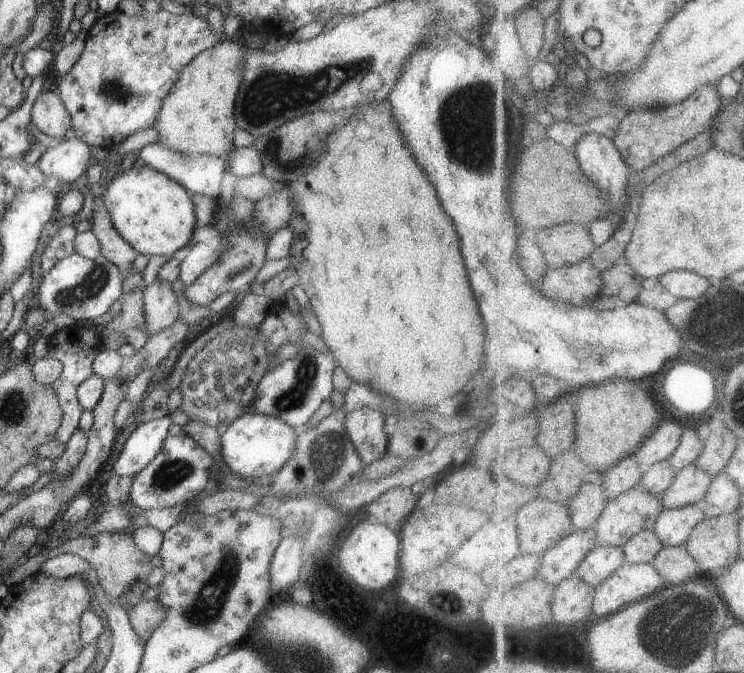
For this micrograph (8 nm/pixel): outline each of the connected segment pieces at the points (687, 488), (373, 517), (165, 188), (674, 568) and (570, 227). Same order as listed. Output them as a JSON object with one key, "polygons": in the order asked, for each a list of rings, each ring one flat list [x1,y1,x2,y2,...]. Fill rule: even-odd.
{"polygons":[[[698,464,688,466,688,470,680,472,676,484,668,490,664,502,668,502,668,508,682,508,688,504,702,502,706,500,712,482,714,478]],[[394,487,387,490,375,501,368,503,369,521,403,524,410,512,416,508,418,497,412,493,410,487]],[[134,165,119,173,104,187,102,199,114,228,137,254,172,256,192,240,196,216,191,194,154,168]],[[665,545,654,564,664,575,668,586,679,585,701,575,699,560,687,545]],[[563,223,540,230,536,243,553,268,563,268,584,262,599,248,590,228,579,223]]]}

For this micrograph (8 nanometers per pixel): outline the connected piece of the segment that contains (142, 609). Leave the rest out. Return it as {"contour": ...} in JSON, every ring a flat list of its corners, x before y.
{"contour":[[143,599,136,606,130,608,127,613,134,632,146,642,154,630,162,624,162,618,166,616,164,612,166,610,162,608,162,604,158,600]]}

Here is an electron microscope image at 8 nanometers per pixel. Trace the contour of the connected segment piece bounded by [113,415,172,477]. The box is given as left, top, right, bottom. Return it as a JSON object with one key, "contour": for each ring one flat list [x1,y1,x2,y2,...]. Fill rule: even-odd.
{"contour":[[170,416,152,420,141,426,133,427,132,434,124,443,124,448,114,462,113,474,118,476,136,476,162,450,164,440,168,438,168,431,172,420]]}

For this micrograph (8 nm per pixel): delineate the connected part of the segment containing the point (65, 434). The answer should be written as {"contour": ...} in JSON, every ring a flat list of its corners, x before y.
{"contour":[[74,325,64,331,56,332,52,338,48,341,49,355,55,360,62,362,62,373,51,386,57,393,58,403,62,408,62,424,59,430,56,432,56,442,60,444,68,444,74,436,74,432,79,429,79,421,84,412,83,407,77,398,77,389,82,382,85,382,90,376,93,376,92,364,94,358,101,352,100,337,92,332,90,328,84,328,84,326]]}

